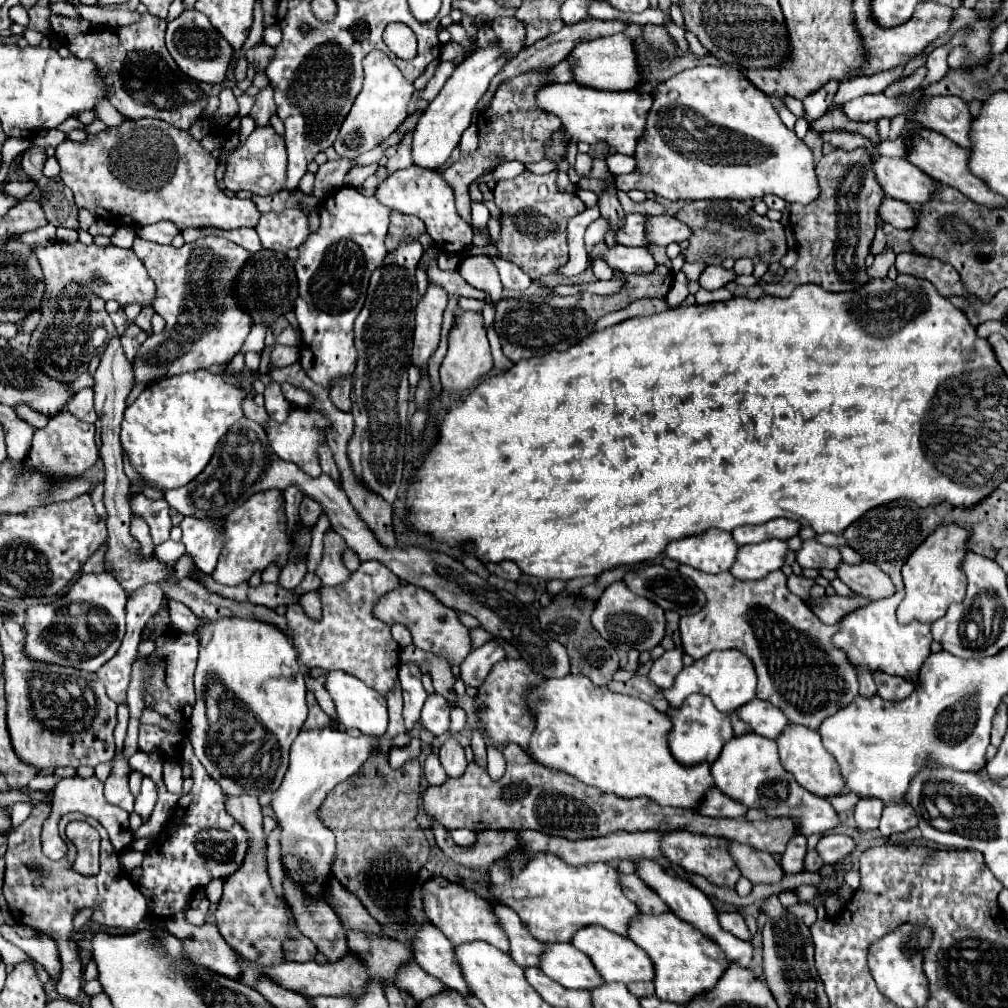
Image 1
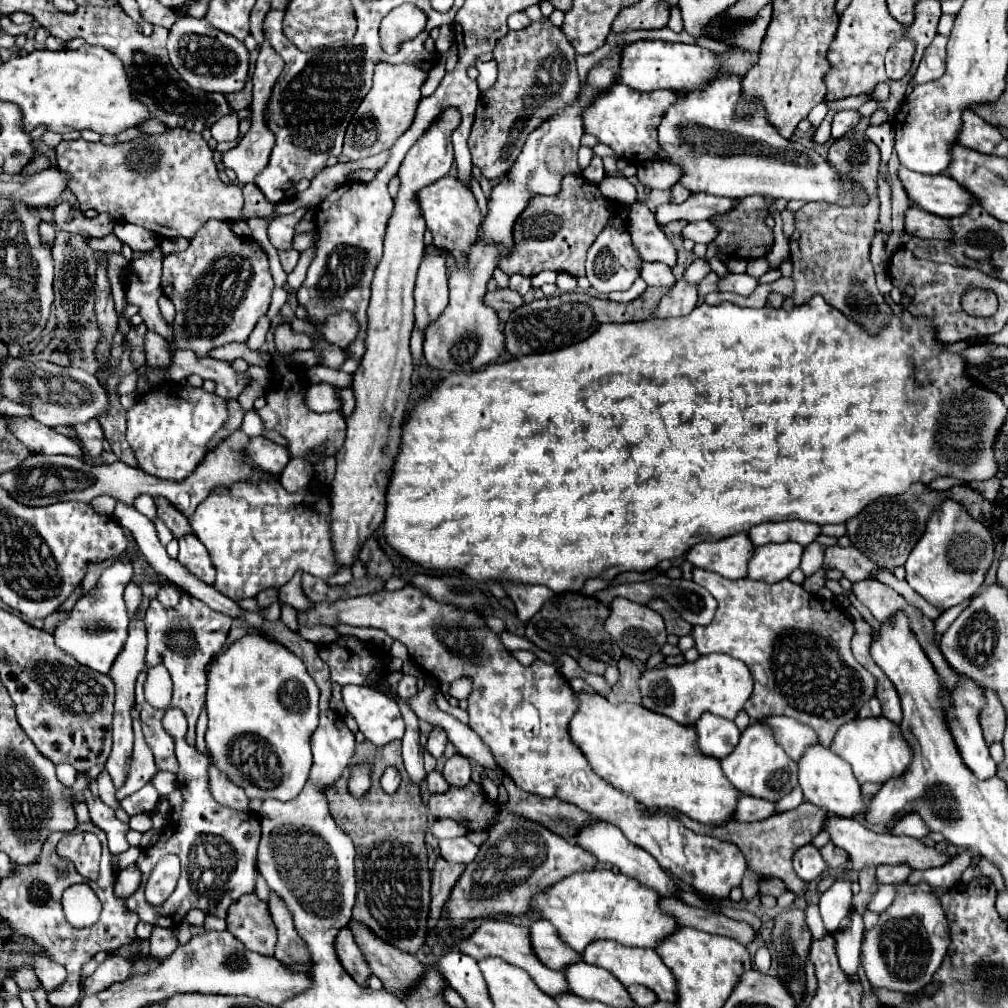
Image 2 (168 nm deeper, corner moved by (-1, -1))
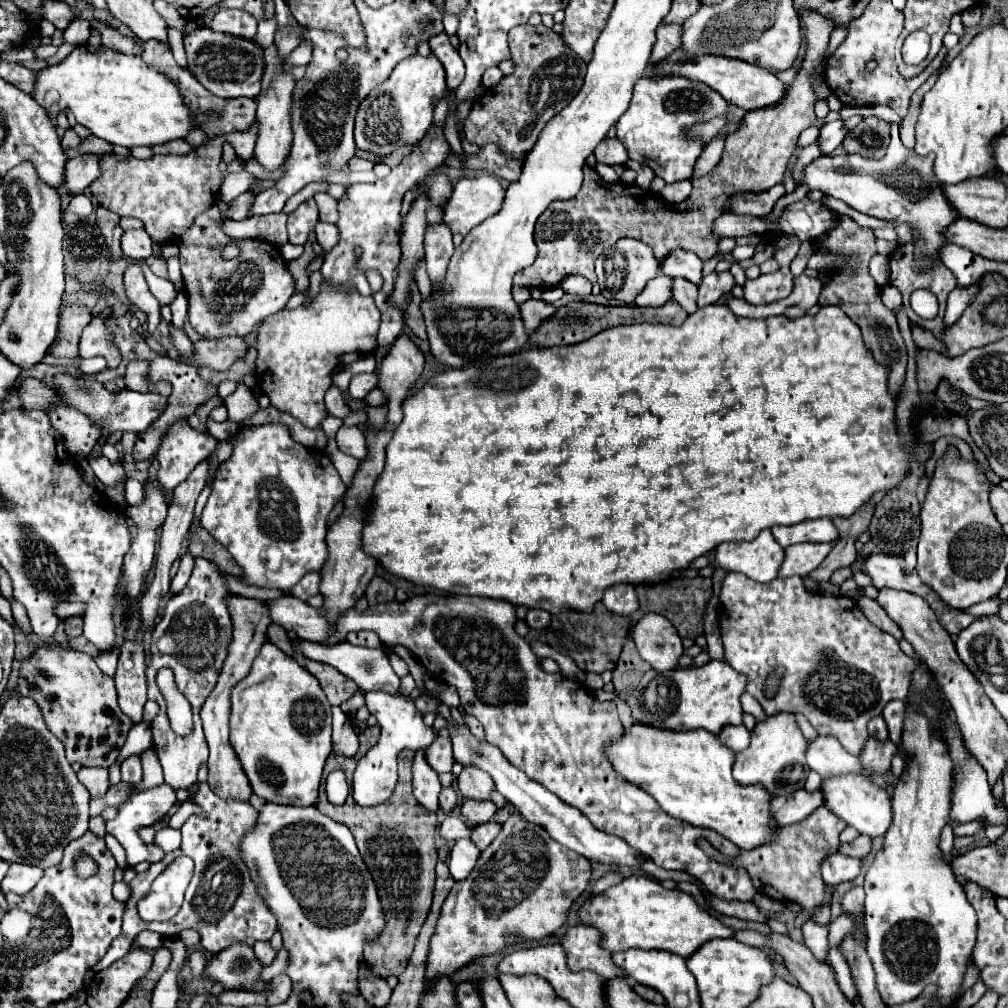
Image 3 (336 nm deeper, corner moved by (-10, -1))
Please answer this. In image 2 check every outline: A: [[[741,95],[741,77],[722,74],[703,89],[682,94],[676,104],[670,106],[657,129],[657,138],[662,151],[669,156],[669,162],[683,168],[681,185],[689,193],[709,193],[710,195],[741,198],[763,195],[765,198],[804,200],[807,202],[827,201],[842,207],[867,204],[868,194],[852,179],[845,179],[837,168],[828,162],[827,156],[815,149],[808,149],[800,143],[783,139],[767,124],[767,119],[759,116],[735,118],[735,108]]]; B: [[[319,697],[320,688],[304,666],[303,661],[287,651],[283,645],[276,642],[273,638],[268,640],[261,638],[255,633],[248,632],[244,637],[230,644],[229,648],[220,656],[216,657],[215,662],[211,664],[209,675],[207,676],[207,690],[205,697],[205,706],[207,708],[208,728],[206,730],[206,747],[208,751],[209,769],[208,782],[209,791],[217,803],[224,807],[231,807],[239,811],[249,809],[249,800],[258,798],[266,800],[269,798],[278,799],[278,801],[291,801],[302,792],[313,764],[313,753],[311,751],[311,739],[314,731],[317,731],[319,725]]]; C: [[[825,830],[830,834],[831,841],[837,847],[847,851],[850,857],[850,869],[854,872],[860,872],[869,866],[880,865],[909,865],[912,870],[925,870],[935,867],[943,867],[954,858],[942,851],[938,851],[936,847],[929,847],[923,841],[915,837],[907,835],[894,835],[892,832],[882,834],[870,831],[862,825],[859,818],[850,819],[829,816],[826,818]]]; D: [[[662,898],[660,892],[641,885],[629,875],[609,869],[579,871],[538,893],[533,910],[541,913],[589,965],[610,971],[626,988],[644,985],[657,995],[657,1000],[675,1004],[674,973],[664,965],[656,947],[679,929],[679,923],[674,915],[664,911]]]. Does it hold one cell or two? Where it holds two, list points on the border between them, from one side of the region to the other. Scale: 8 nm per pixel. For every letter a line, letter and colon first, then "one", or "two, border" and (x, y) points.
A: one
B: two, border (208, 755), (212, 758), (214, 764), (244, 791), (249, 799)
C: one
D: two, border (655, 950), (651, 947), (630, 946), (610, 939), (601, 939), (592, 941), (580, 953)

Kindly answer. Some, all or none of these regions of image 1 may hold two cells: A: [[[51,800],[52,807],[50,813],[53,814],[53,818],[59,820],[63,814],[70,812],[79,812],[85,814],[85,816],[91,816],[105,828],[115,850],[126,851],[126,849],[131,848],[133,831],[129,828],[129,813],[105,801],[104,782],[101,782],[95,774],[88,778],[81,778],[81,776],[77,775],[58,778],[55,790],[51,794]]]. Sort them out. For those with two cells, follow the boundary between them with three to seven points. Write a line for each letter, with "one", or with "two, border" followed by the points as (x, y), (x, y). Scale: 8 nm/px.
A: one

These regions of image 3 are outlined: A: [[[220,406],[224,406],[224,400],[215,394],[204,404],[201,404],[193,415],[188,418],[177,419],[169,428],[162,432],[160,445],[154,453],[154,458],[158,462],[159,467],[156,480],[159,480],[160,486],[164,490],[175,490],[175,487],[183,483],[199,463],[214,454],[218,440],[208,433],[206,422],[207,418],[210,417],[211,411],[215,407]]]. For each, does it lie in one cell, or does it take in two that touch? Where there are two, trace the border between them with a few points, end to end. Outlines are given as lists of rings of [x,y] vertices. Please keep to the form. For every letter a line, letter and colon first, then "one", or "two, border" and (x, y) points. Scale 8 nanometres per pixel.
A: two, border (187, 418), (186, 420), (194, 428), (207, 432)

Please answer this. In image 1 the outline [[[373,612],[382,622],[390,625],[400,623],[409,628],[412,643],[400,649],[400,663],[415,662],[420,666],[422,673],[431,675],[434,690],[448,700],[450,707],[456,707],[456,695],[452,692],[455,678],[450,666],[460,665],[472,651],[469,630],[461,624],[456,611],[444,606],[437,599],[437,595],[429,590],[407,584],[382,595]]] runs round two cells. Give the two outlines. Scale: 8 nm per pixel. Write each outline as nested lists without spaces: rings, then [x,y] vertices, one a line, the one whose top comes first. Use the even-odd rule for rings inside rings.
[[[407,584],[395,591],[382,595],[373,609],[374,615],[382,622],[393,625],[404,624],[409,628],[414,646],[422,650],[442,655],[450,665],[460,665],[472,651],[470,635],[467,627],[461,624],[456,611],[444,606],[436,594],[419,586]]]
[[[413,643],[400,649],[400,663],[412,661],[420,666],[422,673],[429,673],[433,680],[434,690],[448,700],[450,707],[456,707],[456,695],[452,692],[455,678],[450,670],[450,663],[435,653],[431,653]]]

